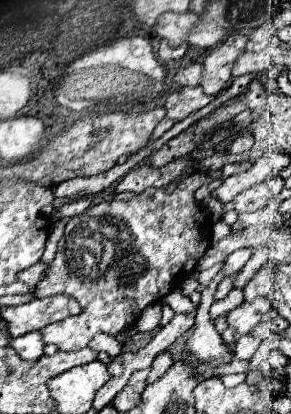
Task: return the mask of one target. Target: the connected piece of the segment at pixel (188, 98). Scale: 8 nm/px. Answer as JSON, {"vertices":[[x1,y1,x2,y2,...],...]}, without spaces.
{"vertices":[[184,86,180,90,174,90,168,94,166,98,166,116,172,118,174,122,184,120,190,112,204,108,206,104,210,104,214,100,214,96,206,96,202,92,202,88,198,86]]}

